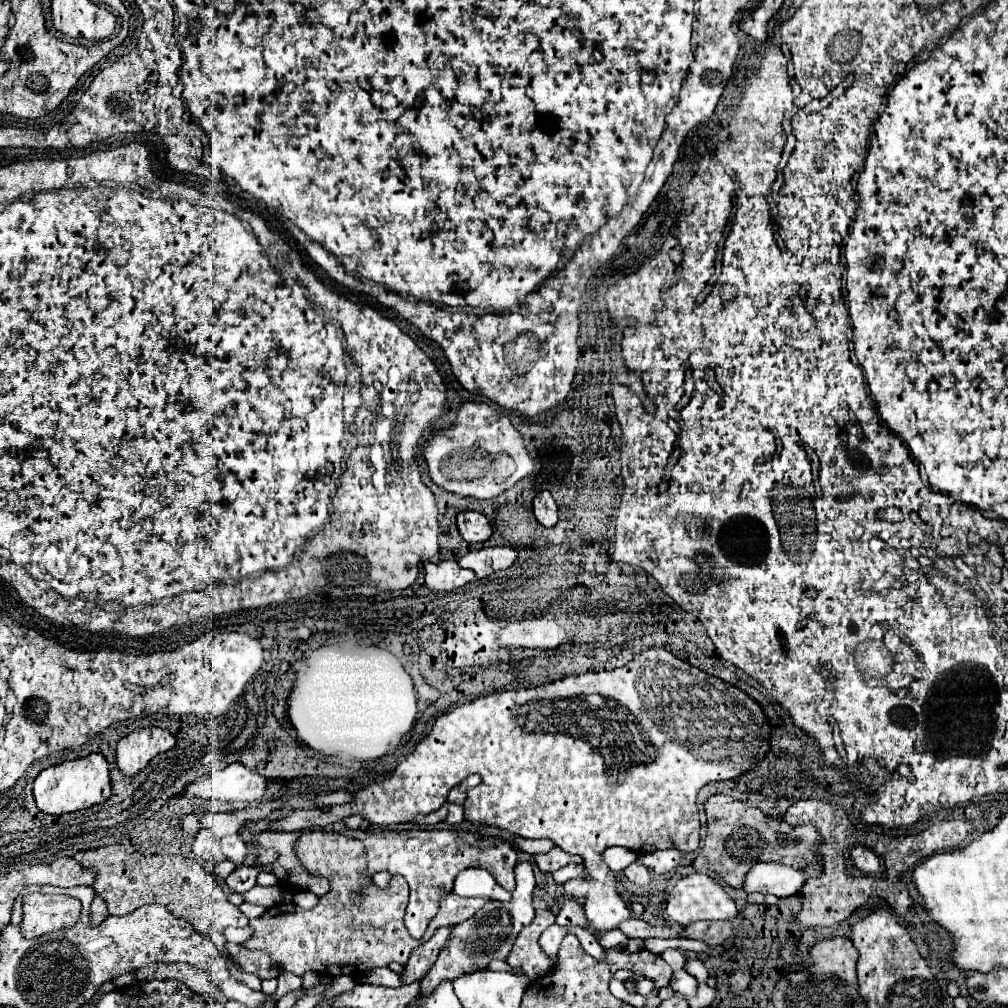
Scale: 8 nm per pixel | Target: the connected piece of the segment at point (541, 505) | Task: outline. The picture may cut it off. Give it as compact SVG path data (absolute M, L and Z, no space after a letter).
M542 491L534 497L534 517L544 527L554 527L558 521L558 507L556 501L548 491Z

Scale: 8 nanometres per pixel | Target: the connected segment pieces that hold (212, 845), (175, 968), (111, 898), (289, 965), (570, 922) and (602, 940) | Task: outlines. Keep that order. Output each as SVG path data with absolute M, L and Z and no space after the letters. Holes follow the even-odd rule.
M202 829L194 843L192 843L192 853L200 859L206 861L208 865L216 865L222 859L222 851L220 851L220 839L210 831L210 829Z
M150 963L142 969L136 969L134 975L138 981L176 979L176 981L184 983L186 987L190 987L194 993L208 993L220 1003L228 1001L222 995L222 991L214 985L214 981L210 981L210 977L206 977L206 973L202 973L200 969L194 969L192 965L186 965L186 963Z
M112 845L112 847L88 851L86 855L74 855L74 859L82 863L84 867L90 867L98 873L96 889L98 889L98 895L104 897L110 915L126 915L142 905L158 903L158 905L164 905L174 917L182 917L190 921L196 927L196 931L202 935L208 935L210 925L220 931L230 925L232 927L248 925L248 919L242 915L242 911L228 901L228 895L214 881L214 875L208 873L200 863L196 863L190 857L182 857L182 855L146 857L146 855L140 855L134 847ZM120 863L128 863L126 869L120 867ZM122 907L128 907L128 909L122 909Z
M334 831L304 833L296 843L296 855L300 857L300 861L312 875L330 877L330 891L324 897L320 897L320 903L314 909L308 909L308 911L300 909L296 905L276 905L276 907L266 909L262 917L250 921L250 927L254 929L254 937L250 937L250 941L242 943L246 949L262 949L262 951L270 953L274 957L274 961L278 961L284 967L284 971L290 971L294 975L304 975L306 971L314 971L318 975L328 975L328 977L350 975L350 977L360 979L366 971L370 971L374 967L386 967L392 961L406 965L412 949L426 943L438 927L458 925L458 923L470 919L478 909L482 909L490 901L486 897L464 899L464 897L458 897L456 893L448 893L446 897L440 899L440 909L438 909L436 917L430 921L428 931L418 941L418 939L412 939L404 927L404 911L408 905L406 879L396 875L390 879L388 887L380 889L372 881L368 881L368 877L362 877L362 865L366 865L366 851L358 839L352 839L348 835L334 833Z
M566 901L556 916L556 923L565 927L582 927L586 929L586 913L582 909L582 903L578 901Z
M610 931L610 933L600 933L598 937L596 937L596 941L602 945L602 947L620 947L620 949L624 949L626 947L626 943L628 943L628 937L622 933L622 931Z

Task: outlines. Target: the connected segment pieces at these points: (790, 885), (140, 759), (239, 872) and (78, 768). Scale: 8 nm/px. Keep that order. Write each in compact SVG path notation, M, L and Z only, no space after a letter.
M756 863L742 883L742 889L746 893L770 893L780 899L798 895L802 885L806 883L806 877L800 869L788 867L788 865L776 865L776 863Z
M160 727L136 729L120 739L116 747L116 765L126 777L134 777L152 761L152 757L172 749L174 745L176 739L166 729Z
M240 865L232 875L226 877L226 885L230 887L232 893L244 893L250 891L256 885L256 877L262 869L260 867L246 867Z
M92 753L88 757L66 761L56 767L44 769L34 781L34 799L40 811L48 815L64 815L74 813L92 805L100 805L110 797L110 775L108 763L100 753Z

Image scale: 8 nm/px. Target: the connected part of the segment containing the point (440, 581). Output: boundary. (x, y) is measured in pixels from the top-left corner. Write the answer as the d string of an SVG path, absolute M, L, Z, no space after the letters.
M454 559L438 563L428 561L424 563L424 573L426 573L426 587L430 591L452 591L470 583L476 577L474 571L462 569Z

